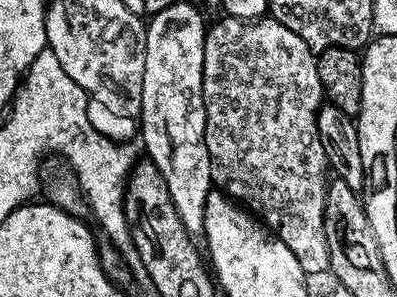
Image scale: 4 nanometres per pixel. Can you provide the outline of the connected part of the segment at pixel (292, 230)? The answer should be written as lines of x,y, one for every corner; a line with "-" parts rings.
271,16
260,20
243,24
242,19
222,17
222,22
217,22
205,31
205,47
203,48
203,96
205,97
205,143
211,160
211,176
213,185
222,194
229,195
242,207
248,208
272,233
277,235
291,252
299,260
303,272
307,276
313,274
325,274
329,269
329,249
327,248
327,236
325,235
325,188
327,185
327,171
329,161
325,159
323,144
319,140
319,128
317,127
317,113
323,104
323,91
319,80
319,68
317,67
317,54
291,28
279,24

